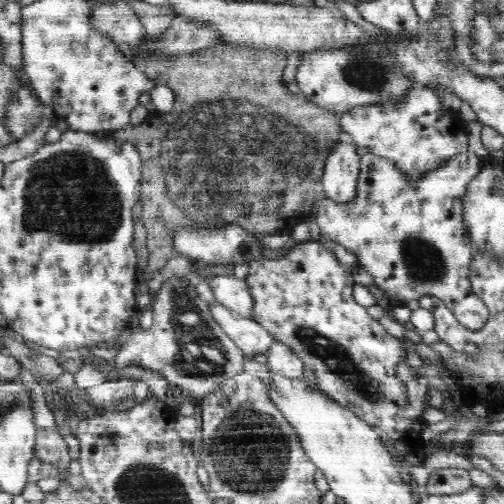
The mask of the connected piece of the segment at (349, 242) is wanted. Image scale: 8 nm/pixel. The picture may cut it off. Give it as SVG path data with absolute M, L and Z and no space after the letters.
M369 152L360 157L354 199L348 205L321 199L318 202L316 224L322 236L354 253L358 267L366 269L374 277L375 285L392 300L398 298L406 304L410 300L419 300L421 296L436 297L450 309L460 324L470 331L478 330L486 324L489 310L471 288L470 264L475 252L464 222L462 200L468 192L468 184L480 172L481 160L472 152L462 152L426 172L420 176L420 180L409 182L400 174L395 162Z

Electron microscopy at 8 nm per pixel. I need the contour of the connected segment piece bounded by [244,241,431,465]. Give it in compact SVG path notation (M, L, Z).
M308 241L290 248L282 258L263 258L253 262L244 280L254 299L250 318L262 325L276 342L288 346L313 371L312 376L320 392L375 427L397 464L403 464L407 454L423 455L423 448L427 444L422 439L422 430L427 423L422 414L431 407L428 405L428 381L418 375L401 382L394 369L400 362L406 362L415 369L420 368L422 358L415 350L406 350L404 342L390 336L378 319L372 318L366 308L356 302L352 295L355 285L353 274L344 269L332 252L328 252L319 241Z

